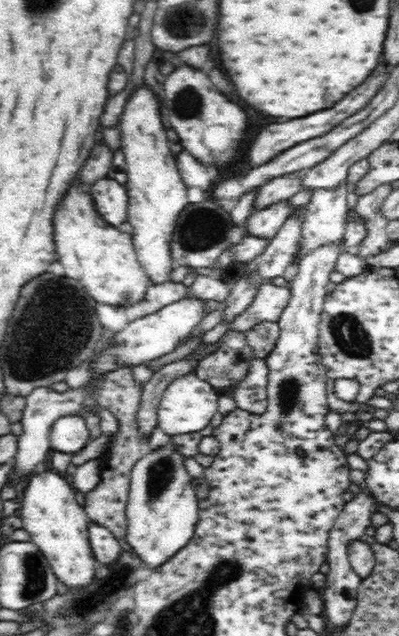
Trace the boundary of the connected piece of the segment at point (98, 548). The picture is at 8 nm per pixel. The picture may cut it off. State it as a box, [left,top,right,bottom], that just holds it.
[87,522,123,567]

